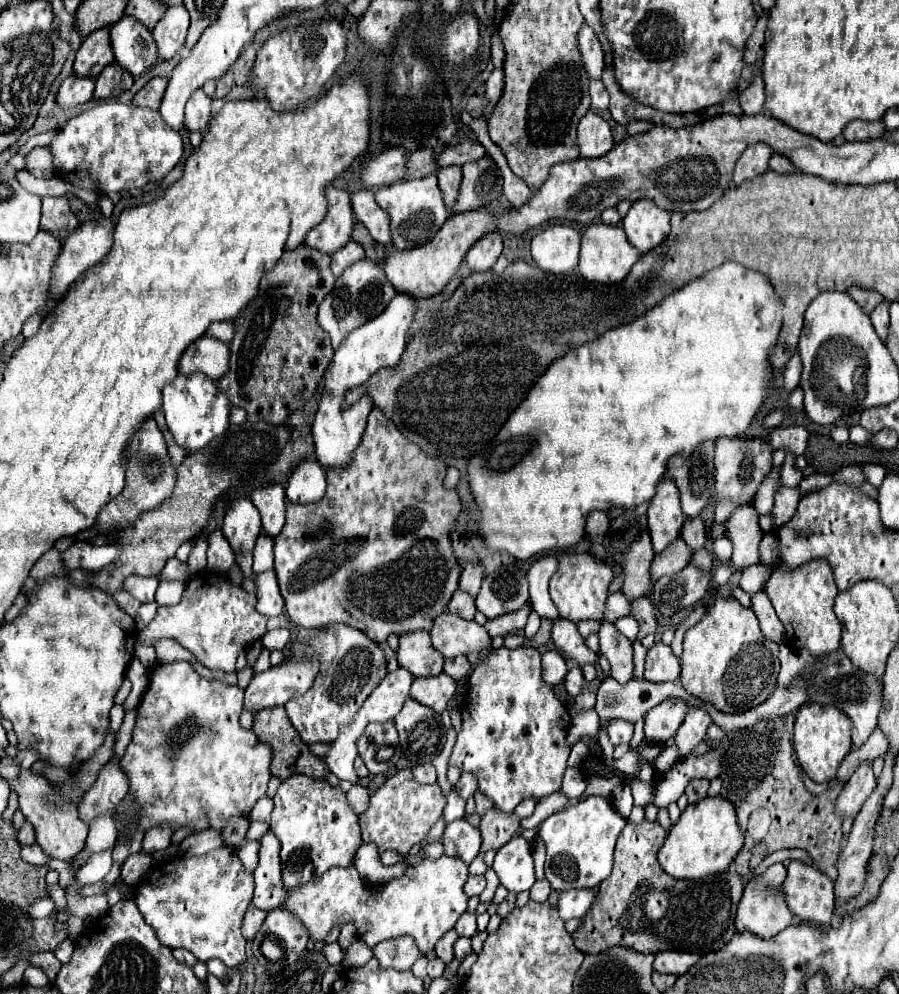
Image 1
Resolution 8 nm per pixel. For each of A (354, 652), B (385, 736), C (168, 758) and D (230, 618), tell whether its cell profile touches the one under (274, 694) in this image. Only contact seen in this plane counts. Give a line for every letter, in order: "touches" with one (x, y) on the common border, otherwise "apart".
A: touches (315, 676)
B: apart
C: touches (243, 698)
D: apart

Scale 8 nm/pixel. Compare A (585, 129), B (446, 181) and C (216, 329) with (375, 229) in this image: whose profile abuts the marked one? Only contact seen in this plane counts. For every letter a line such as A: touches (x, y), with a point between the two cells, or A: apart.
A: apart
B: apart
C: apart

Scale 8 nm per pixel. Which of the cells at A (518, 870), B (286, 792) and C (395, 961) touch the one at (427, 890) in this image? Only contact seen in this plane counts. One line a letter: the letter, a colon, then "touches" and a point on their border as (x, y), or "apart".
A: apart
B: touches (320, 877)
C: touches (401, 936)

